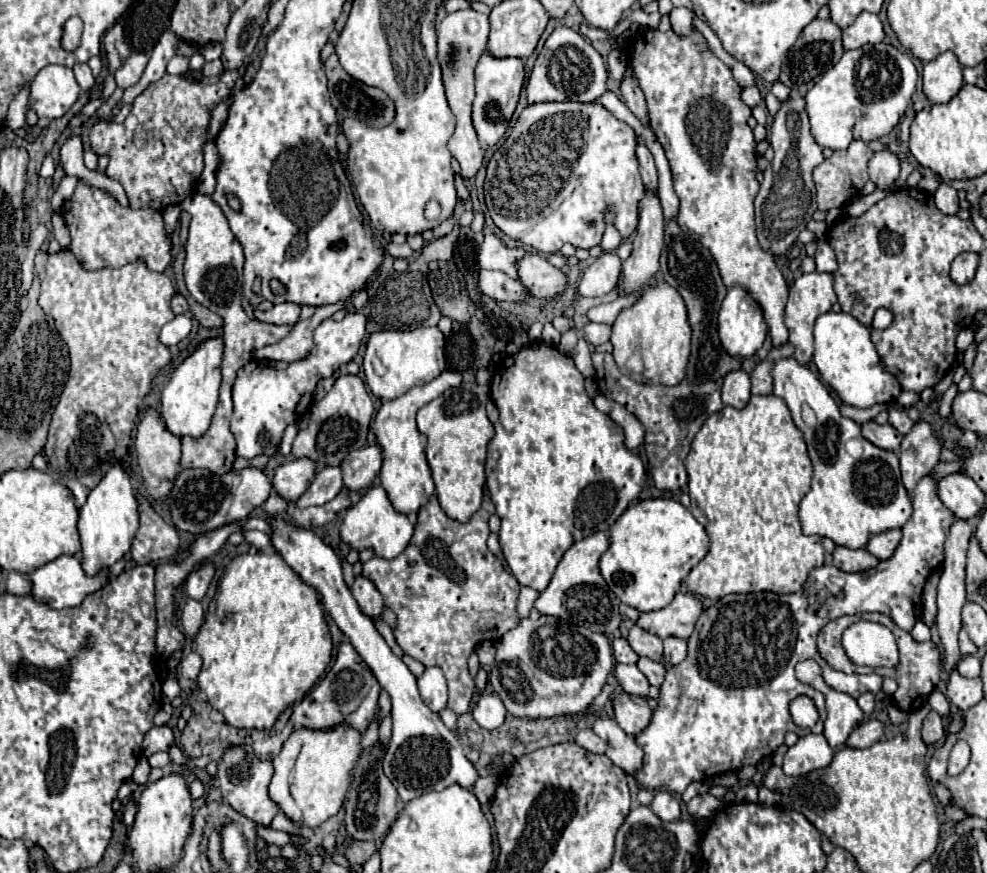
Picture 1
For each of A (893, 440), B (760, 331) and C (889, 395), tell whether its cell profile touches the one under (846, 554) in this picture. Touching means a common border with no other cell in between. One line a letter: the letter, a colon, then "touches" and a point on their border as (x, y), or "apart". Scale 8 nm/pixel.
A: apart
B: apart
C: apart

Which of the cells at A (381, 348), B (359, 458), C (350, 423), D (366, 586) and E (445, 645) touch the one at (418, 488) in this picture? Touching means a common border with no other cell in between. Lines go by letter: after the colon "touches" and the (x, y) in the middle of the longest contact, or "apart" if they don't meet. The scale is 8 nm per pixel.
A: touches (414, 387)
B: touches (381, 458)
C: touches (371, 422)
D: apart
E: touches (423, 504)

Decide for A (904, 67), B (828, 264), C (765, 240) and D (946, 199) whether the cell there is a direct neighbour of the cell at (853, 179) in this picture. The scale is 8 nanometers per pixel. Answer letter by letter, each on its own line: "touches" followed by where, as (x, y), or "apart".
A: touches (850, 143)
B: apart
C: touches (813, 182)
D: apart

